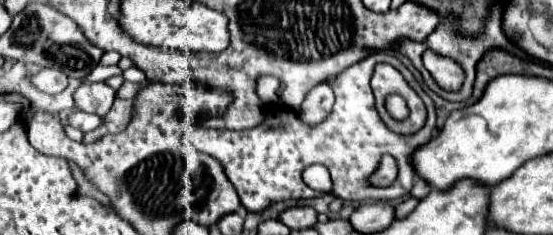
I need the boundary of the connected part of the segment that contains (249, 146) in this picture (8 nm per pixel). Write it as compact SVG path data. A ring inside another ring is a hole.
M366 58L346 68L342 74L334 78L332 82L332 88L336 94L334 110L316 128L306 126L295 111L282 106L280 111L268 110L264 121L256 128L250 128L250 130L198 128L194 134L190 134L190 142L194 144L196 150L208 156L214 156L216 160L222 162L224 172L228 180L234 184L242 206L250 212L260 212L268 204L274 204L280 200L320 196L320 192L310 190L302 180L302 170L310 164L324 164L328 168L332 184L334 184L334 194L342 200L360 202L366 198L372 198L372 200L402 198L406 192L410 194L416 180L416 172L412 168L412 154L416 148L420 148L422 144L430 140L426 138L426 132L434 130L434 124L436 124L434 102L420 88L414 76L404 76L406 82L424 100L428 108L428 120L424 128L412 136L400 136L390 132L384 126L384 122L378 118L378 112L374 110L374 94L372 94L370 80L376 64L380 62ZM290 128L296 128L296 130L290 130ZM384 154L392 154L396 158L400 172L398 172L398 180L390 188L376 188L370 184L368 178L372 176L372 172L376 172L380 158Z

